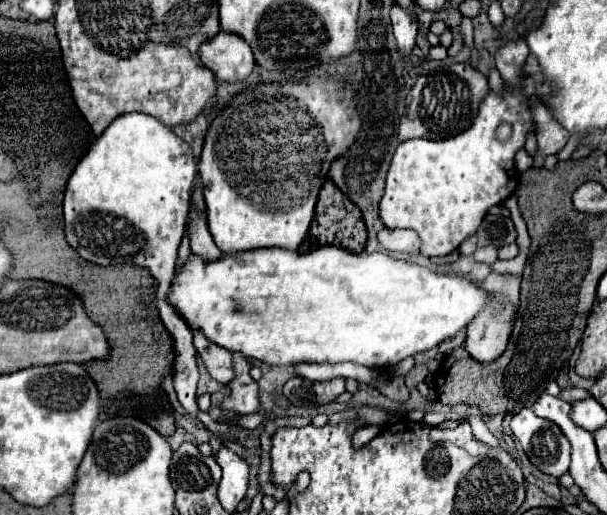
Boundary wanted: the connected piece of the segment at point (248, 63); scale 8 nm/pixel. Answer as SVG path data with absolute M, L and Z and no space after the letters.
M229 32L217 34L199 50L201 62L215 74L219 82L243 82L255 68L255 58L249 44Z

